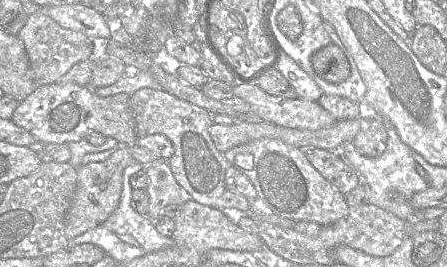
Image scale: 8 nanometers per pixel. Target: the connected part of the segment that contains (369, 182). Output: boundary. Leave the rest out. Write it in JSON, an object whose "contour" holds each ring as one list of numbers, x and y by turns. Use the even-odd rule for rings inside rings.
{"contour":[[381,118,387,131,387,147,379,157,366,157,361,155,352,142,345,144,338,151,340,156,358,173,361,183,369,188,369,204,376,205,375,200,390,192,399,192,404,198,408,198,408,216,413,217,414,207,410,200,412,196,424,191,429,185,422,179,415,169,415,160,412,149,400,139,396,128,384,118]]}

